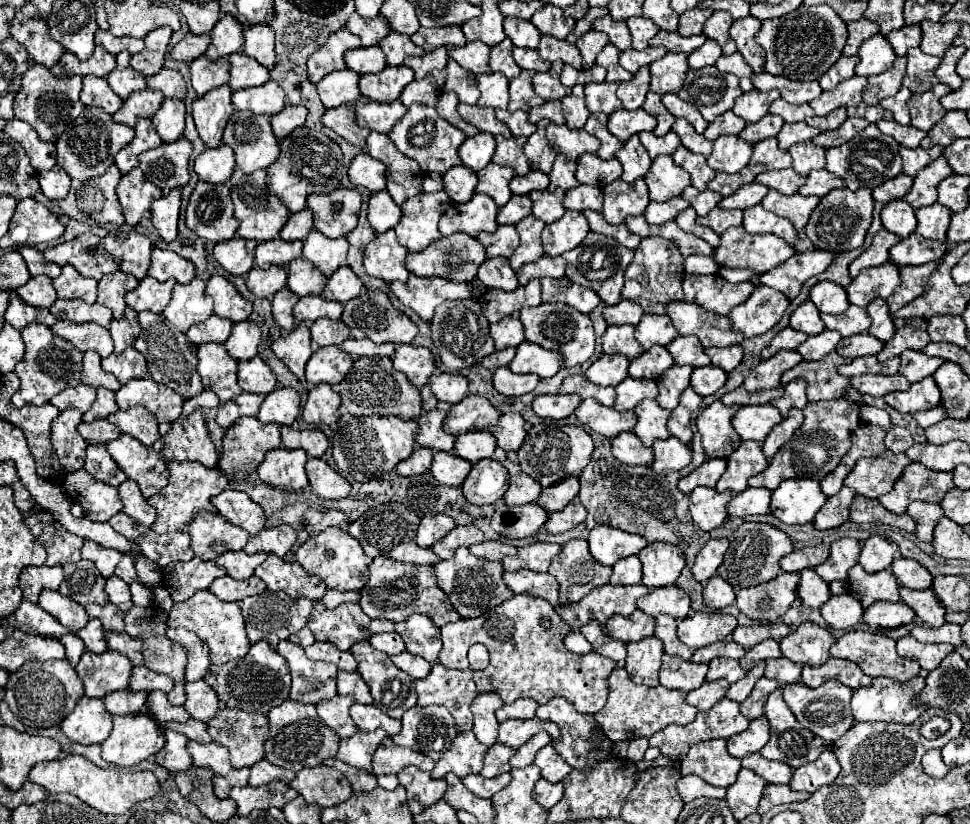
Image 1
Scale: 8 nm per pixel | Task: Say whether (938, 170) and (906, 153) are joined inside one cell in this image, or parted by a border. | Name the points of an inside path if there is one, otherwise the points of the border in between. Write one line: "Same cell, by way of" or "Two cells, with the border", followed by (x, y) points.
Two cells, with the border (914, 177), (922, 168), (929, 166), (936, 158), (943, 155)

